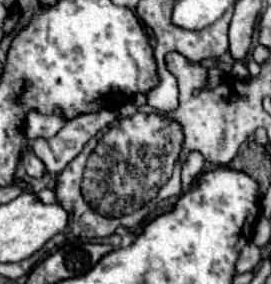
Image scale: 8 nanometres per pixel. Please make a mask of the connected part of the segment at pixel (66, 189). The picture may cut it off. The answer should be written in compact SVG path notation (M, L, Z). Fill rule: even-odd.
M109 126L98 132L98 134L84 146L84 150L58 174L58 182L56 182L56 194L58 194L58 202L68 208L68 210L78 210L78 224L82 214L90 212L90 206L84 202L84 198L78 192L78 184L83 178L86 162L92 150L96 147L100 138L109 130Z

